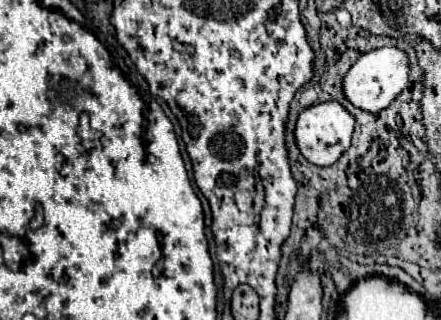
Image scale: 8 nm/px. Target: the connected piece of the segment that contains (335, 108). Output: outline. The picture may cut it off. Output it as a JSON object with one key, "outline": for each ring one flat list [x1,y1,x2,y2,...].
{"outline":[[326,101,308,107,300,113,296,123,296,145,302,151,302,155,320,167,328,167,340,159,340,155,350,147,350,139,354,133,356,119,352,113,348,113,338,101]]}

